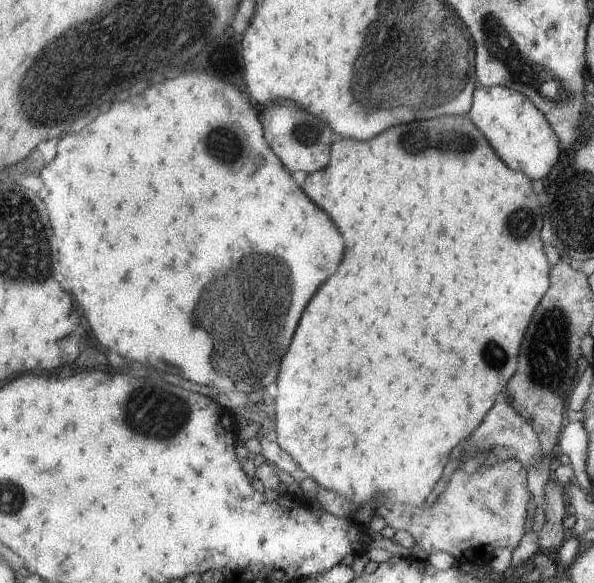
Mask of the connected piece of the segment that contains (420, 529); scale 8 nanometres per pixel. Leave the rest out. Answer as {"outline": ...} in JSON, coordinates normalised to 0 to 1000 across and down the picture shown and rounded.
{"outline":[[[864,779],[857,787],[822,799],[813,810],[800,810],[795,816],[788,816],[774,799],[729,868],[717,875],[699,877],[692,885],[690,907],[685,911],[695,919],[700,933],[710,937],[722,950],[754,947],[776,973],[788,973],[798,964],[820,967],[835,940],[864,943],[875,933],[879,919],[886,916],[892,854],[896,846],[889,837],[887,803]]]}

